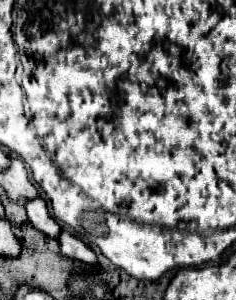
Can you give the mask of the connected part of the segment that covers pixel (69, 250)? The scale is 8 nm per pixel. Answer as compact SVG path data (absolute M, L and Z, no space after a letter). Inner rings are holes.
M61 232L59 236L59 242L61 242L61 252L73 260L79 260L87 266L97 266L97 256L95 252L83 242L79 240L77 236L69 234L69 232Z

